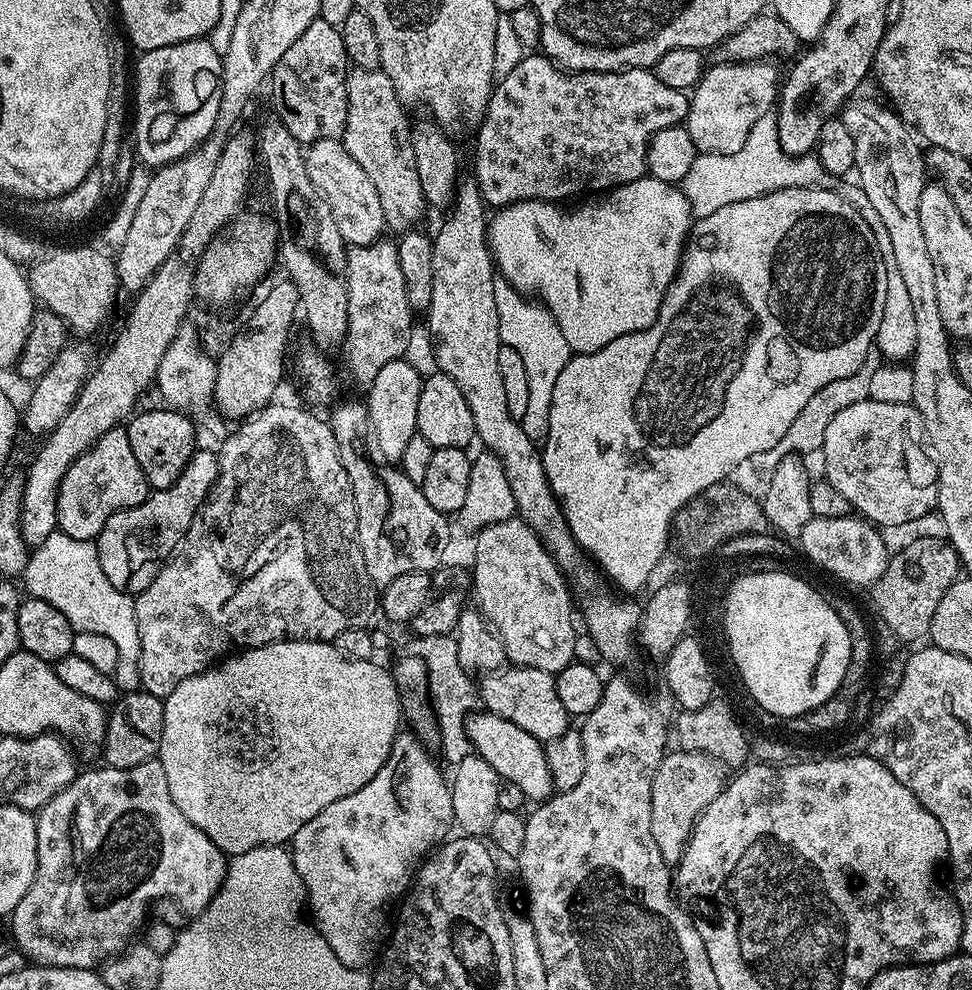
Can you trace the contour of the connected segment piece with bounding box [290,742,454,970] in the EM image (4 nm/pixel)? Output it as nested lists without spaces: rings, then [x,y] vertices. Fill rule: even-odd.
[[[397,742],[392,747],[392,753],[389,754],[388,760],[382,766],[382,770],[378,770],[378,774],[369,784],[362,786],[362,790],[358,790],[354,794],[346,794],[346,798],[338,798],[338,802],[330,802],[330,806],[326,806],[314,818],[310,818],[310,822],[306,822],[306,826],[302,826],[302,830],[298,830],[298,834],[292,837],[290,841],[292,861],[304,883],[307,911],[308,908],[312,911],[313,917],[311,916],[311,919],[314,921],[317,930],[322,934],[322,938],[326,938],[326,946],[330,946],[330,950],[334,950],[334,954],[338,958],[338,962],[342,962],[342,966],[364,970],[369,967],[368,963],[371,965],[377,959],[378,948],[376,952],[376,948],[372,944],[378,943],[380,939],[383,941],[386,936],[386,928],[384,932],[379,918],[372,916],[380,908],[380,895],[383,892],[392,892],[395,888],[402,887],[404,879],[408,875],[408,879],[413,875],[417,865],[449,835],[447,832],[454,828],[452,790],[449,781],[445,777],[444,780],[440,777],[439,766],[423,752],[425,749],[419,743],[413,743],[404,744],[404,742]]]

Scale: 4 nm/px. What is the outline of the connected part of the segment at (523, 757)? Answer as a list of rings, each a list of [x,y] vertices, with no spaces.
[[[476,710],[467,717],[466,734],[475,755],[482,757],[497,772],[501,781],[519,786],[522,794],[532,802],[543,802],[553,795],[552,776],[544,753],[544,744],[538,738],[526,734],[522,726],[514,726],[497,712]]]

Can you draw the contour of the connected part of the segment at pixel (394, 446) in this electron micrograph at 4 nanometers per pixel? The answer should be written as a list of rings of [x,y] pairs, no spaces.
[[[401,358],[394,362],[386,362],[382,370],[378,370],[378,378],[367,385],[366,403],[368,405],[368,426],[371,439],[376,439],[376,448],[384,460],[399,462],[402,450],[410,441],[416,440],[416,419],[418,418],[418,394],[422,383],[421,373],[416,373],[412,364]]]

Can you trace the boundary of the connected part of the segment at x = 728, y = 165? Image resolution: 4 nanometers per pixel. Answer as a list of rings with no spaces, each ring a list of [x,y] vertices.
[[[767,112],[750,130],[742,150],[729,156],[714,156],[710,164],[710,188],[687,188],[683,194],[692,201],[693,217],[709,216],[722,206],[764,196],[783,188],[830,188],[835,189],[837,177],[827,172],[816,154],[792,156],[780,145],[776,112]]]

